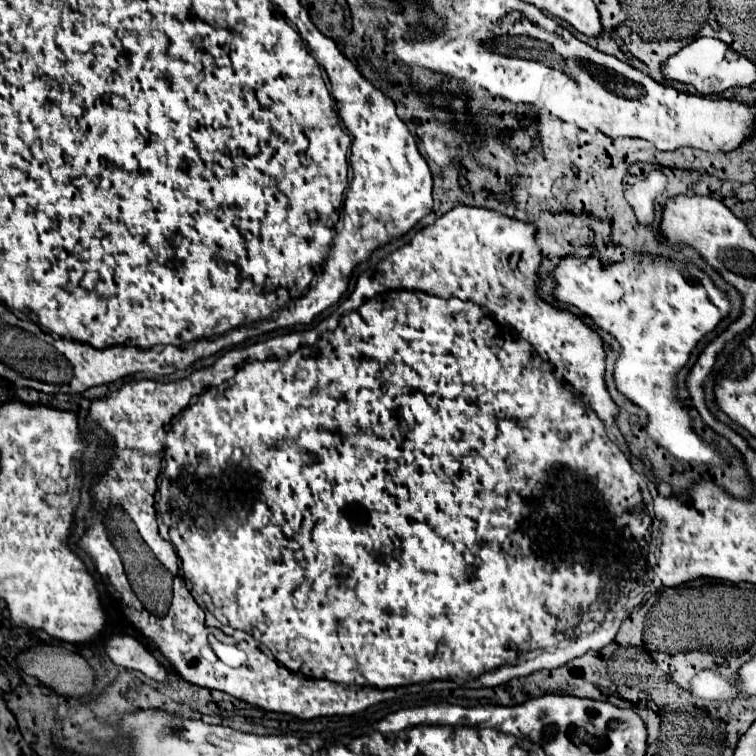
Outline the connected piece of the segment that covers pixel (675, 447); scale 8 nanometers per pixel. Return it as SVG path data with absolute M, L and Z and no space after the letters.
M580 246L576 248L576 256L566 256L560 260L558 268L554 270L556 276L556 298L562 304L578 306L580 312L592 318L592 322L616 336L616 340L622 344L620 358L616 362L614 378L618 390L630 398L634 404L642 406L648 412L648 434L654 438L660 446L664 446L672 456L686 462L702 462L702 464L724 464L722 454L712 446L700 440L700 436L692 428L692 420L688 412L680 406L676 400L676 388L674 380L678 370L688 362L690 352L694 350L696 342L700 342L708 332L716 328L716 324L728 316L730 304L720 292L712 280L700 272L694 266L684 264L672 264L664 258L652 258L652 256L630 256L628 260L620 264L612 264L604 268L598 262L598 254L594 246Z

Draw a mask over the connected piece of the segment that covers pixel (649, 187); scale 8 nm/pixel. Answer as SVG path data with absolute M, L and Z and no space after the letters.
M660 170L650 172L650 176L642 182L636 182L628 192L626 200L634 208L640 224L650 224L654 216L654 198L664 190L666 176Z

